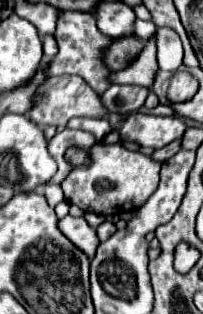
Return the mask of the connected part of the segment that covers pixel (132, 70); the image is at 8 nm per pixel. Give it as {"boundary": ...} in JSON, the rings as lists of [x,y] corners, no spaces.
{"boundary":[[[154,35],[147,40],[147,42],[143,41],[143,43],[143,52],[141,52],[137,58],[137,62],[135,62],[133,66],[129,66],[127,70],[113,72],[113,74],[111,74],[113,84],[139,84],[139,86],[151,88],[153,78],[155,78],[155,72],[159,70],[156,59],[157,48]]]}

